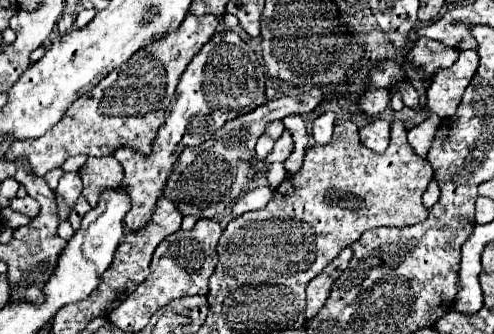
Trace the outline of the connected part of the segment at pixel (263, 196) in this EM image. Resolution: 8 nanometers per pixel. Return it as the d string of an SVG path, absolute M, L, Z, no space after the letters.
M259 185L251 191L247 191L235 205L233 205L233 217L239 217L247 211L255 211L255 209L263 209L263 205L267 205L267 201L271 199L273 189L269 185Z

